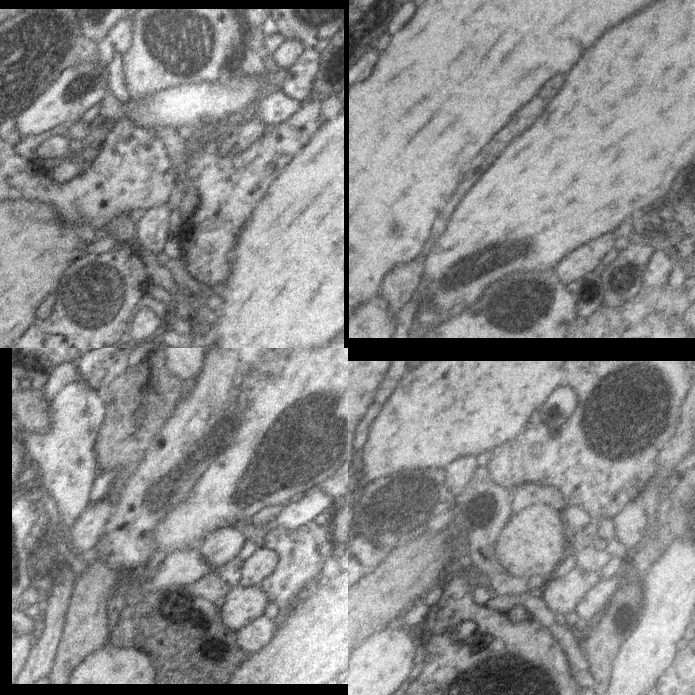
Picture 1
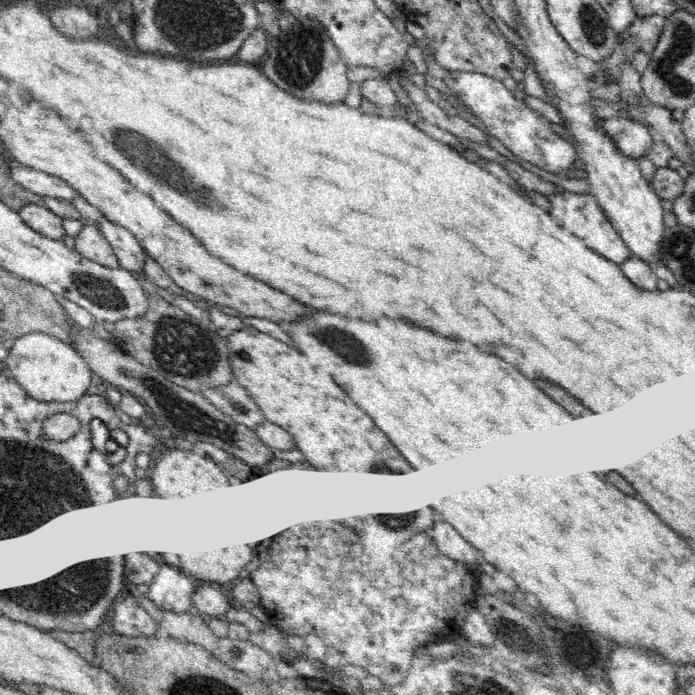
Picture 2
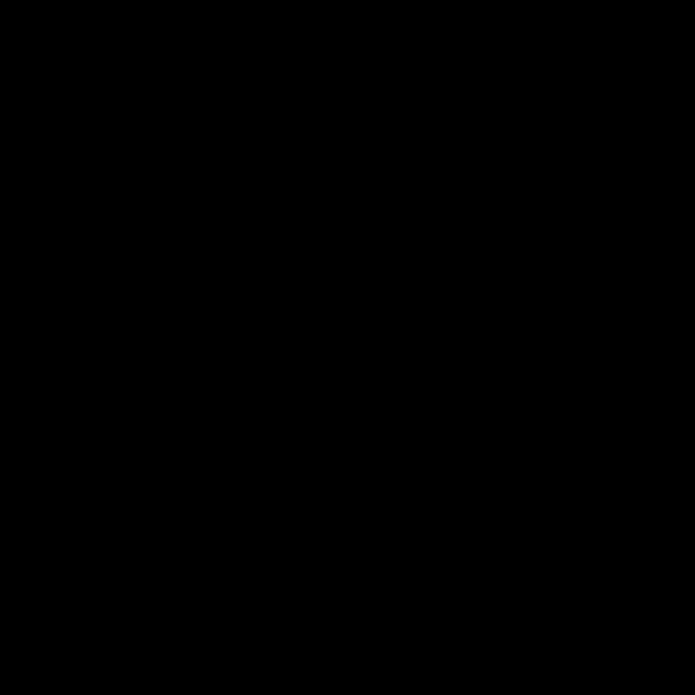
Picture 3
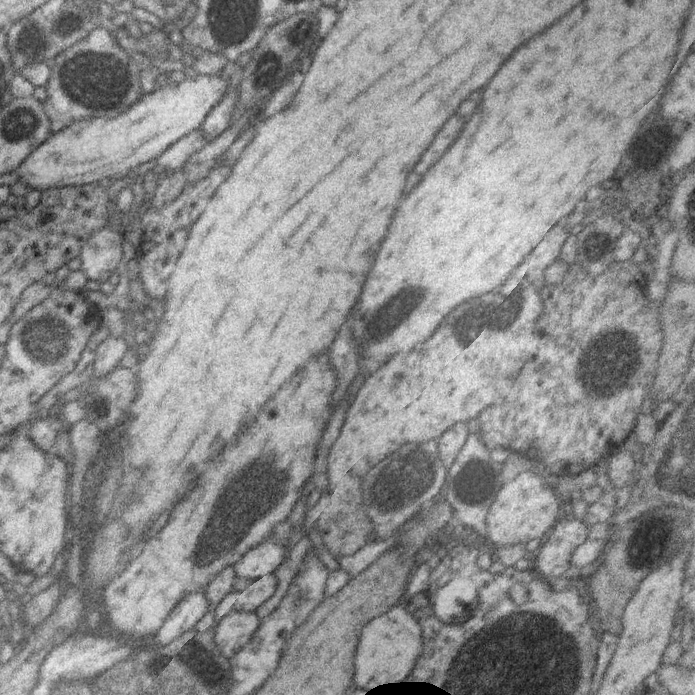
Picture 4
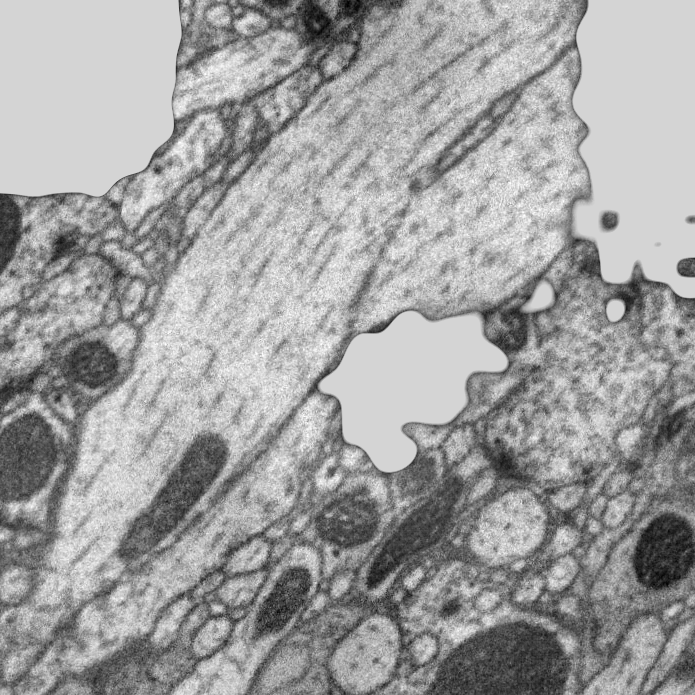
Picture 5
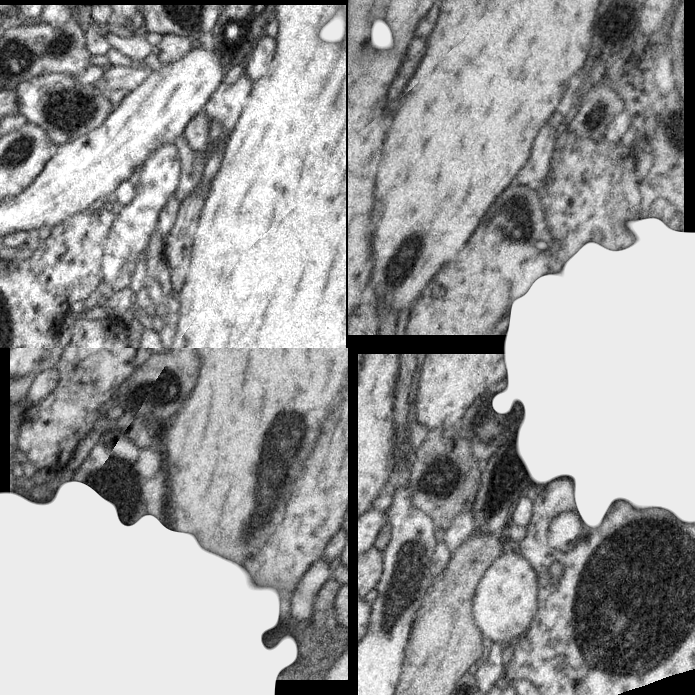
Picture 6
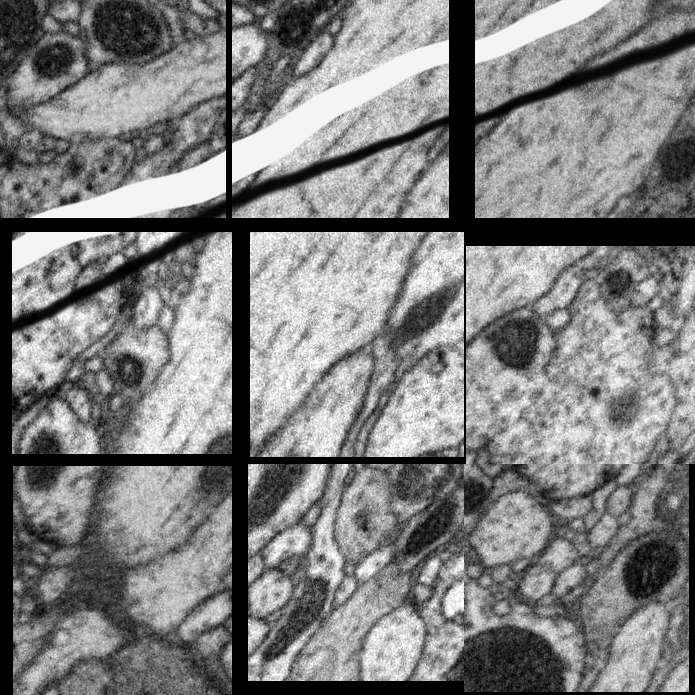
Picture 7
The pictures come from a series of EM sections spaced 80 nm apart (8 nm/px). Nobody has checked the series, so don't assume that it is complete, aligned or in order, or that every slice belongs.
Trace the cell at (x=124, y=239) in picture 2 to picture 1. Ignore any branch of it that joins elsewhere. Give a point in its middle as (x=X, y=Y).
(x=298, y=514)

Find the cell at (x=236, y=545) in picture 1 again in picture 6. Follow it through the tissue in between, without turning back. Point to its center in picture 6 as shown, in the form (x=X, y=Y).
(x=303, y=602)

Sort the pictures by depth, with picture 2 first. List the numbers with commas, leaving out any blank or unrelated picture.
2, 5, 6, 7, 4, 1

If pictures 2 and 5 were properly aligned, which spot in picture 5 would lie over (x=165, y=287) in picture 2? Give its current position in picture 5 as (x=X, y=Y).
(x=285, y=528)

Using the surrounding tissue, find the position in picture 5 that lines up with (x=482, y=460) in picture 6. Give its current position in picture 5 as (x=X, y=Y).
(x=390, y=518)

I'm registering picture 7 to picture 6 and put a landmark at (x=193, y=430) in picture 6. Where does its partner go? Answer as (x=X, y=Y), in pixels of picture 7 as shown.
(x=136, y=423)

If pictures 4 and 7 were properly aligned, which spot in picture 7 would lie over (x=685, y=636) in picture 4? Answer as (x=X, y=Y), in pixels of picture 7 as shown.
(x=670, y=669)

